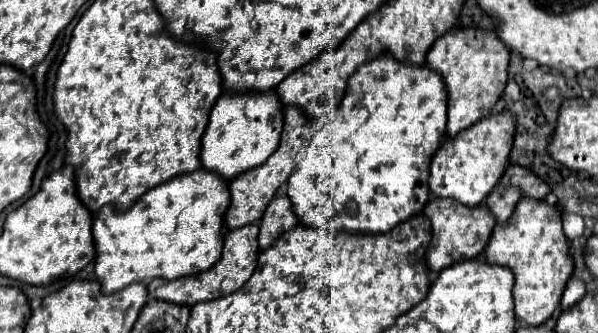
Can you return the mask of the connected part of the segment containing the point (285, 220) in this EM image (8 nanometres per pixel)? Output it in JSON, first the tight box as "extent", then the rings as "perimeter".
{"extent":[259,196,297,252],"perimeter":[[[275,196],[259,222],[259,252],[267,250],[283,232],[291,230],[293,226],[297,226],[297,218],[291,210],[291,202],[287,196]]]}

